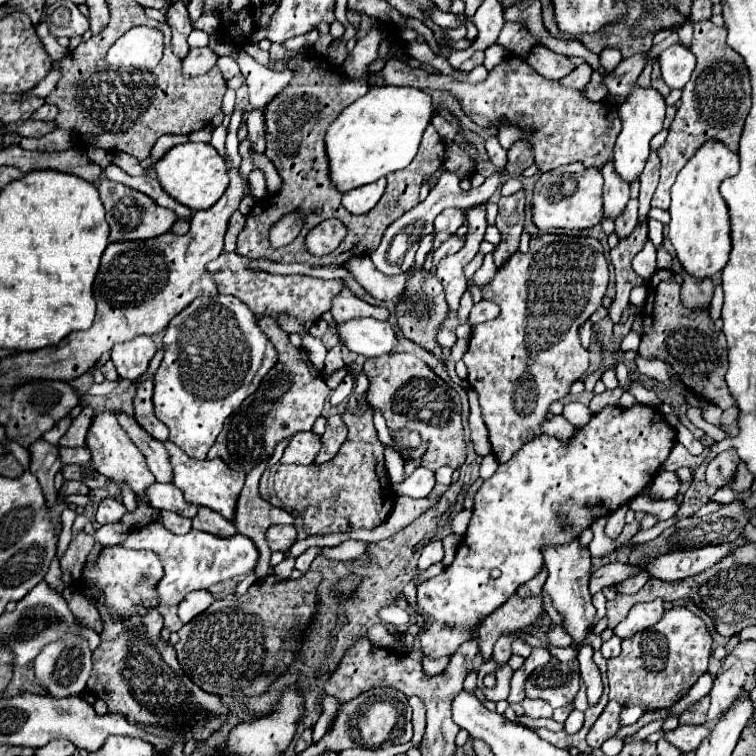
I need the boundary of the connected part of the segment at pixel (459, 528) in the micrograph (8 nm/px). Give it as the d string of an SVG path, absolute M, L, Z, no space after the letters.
M467 509L459 511L459 513L453 517L453 521L451 521L451 531L457 533L457 535L463 535L465 529L467 529L467 525L469 525L469 519L471 519L471 511L467 511Z

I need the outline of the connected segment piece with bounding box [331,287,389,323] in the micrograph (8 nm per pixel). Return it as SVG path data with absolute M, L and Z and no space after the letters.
M347 287L339 293L339 297L335 297L331 313L333 313L337 323L345 323L345 321L351 321L351 319L363 319L363 317L373 317L373 319L379 319L379 321L389 319L389 311L385 307L365 303L363 299L355 297Z

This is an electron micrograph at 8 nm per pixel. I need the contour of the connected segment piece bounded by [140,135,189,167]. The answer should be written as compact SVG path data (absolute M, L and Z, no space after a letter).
M163 135L163 137L153 145L151 155L140 163L143 167L155 167L155 163L157 163L171 147L175 147L175 145L179 145L179 143L187 143L187 141L189 141L189 135Z

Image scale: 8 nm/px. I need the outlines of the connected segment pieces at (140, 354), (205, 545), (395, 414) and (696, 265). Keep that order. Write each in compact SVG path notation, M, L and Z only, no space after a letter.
M141 335L141 337L135 337L131 341L113 345L111 361L115 363L119 377L135 381L145 373L155 351L157 351L157 347L155 347L153 339Z
M157 521L133 529L121 545L125 549L149 549L159 555L159 559L163 561L163 577L159 579L155 589L159 605L165 607L179 605L185 599L185 595L195 589L209 589L219 581L233 579L253 571L255 561L259 557L255 545L251 545L251 541L247 541L247 537L243 537L241 533L235 533L231 537L217 537L207 531L191 529L185 535L177 535Z
M391 353L387 357L367 359L363 373L369 379L369 403L381 409L387 419L389 433L395 435L395 431L399 429L417 431L421 435L421 441L427 443L427 451L421 457L419 467L437 471L439 467L459 469L465 463L467 445L461 425L461 399L453 385L437 377L427 363L417 359L415 355L405 353Z
M705 141L687 165L679 171L677 181L671 187L671 223L669 239L675 247L677 259L683 269L695 277L711 277L725 267L731 251L731 217L725 199L719 193L719 185L725 177L739 171L739 153L729 149L723 141Z

